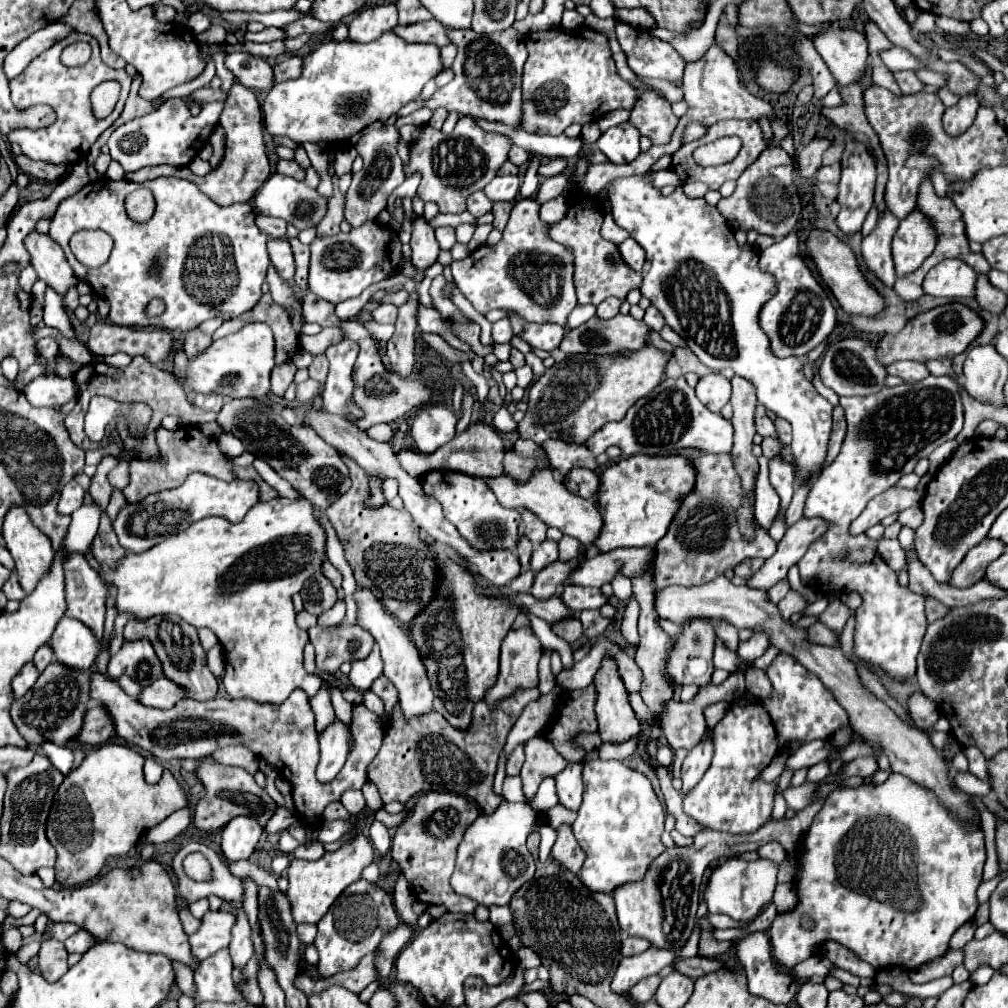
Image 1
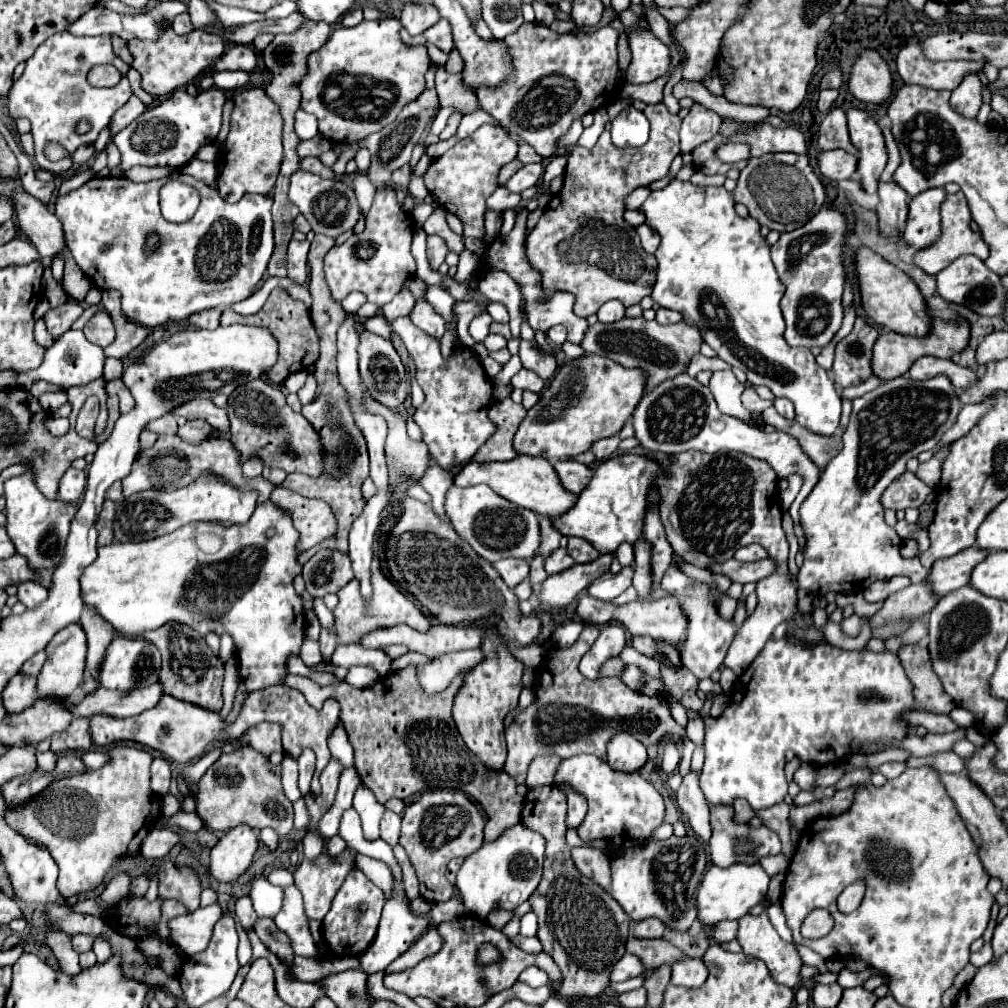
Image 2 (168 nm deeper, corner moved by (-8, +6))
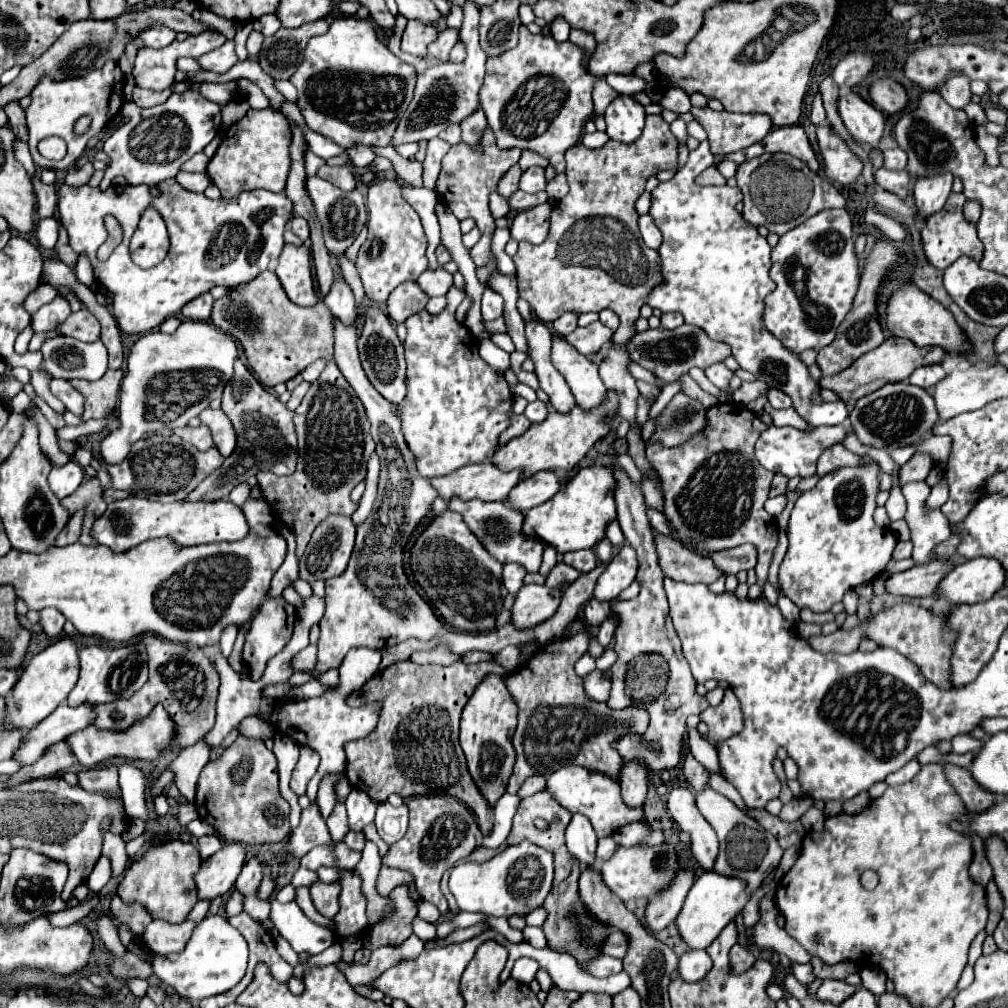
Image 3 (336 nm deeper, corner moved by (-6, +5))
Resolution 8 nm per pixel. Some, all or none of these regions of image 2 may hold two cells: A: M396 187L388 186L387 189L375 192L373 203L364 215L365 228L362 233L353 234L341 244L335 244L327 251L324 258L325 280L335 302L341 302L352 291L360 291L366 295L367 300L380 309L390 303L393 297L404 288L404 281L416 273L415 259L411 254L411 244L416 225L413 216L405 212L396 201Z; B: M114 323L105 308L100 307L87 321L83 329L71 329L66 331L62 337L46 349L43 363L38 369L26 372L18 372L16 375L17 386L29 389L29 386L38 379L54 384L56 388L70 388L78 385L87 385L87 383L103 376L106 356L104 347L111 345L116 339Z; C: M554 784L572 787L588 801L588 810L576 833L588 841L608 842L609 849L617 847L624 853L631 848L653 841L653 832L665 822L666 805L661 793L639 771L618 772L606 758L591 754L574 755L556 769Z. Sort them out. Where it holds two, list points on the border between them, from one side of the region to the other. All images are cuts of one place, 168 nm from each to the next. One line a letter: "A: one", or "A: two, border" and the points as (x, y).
A: one
B: two, border (82, 329), (82, 333), (89, 340), (103, 348)
C: one

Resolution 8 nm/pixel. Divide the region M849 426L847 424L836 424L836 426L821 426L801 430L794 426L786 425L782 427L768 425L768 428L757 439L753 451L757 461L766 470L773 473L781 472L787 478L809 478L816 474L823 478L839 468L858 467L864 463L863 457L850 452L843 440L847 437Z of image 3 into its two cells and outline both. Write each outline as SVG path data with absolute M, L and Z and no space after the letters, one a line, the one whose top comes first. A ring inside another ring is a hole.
M836 424L836 426L821 426L801 430L794 426L786 425L782 427L768 425L768 428L757 439L753 451L757 461L766 470L773 473L781 472L787 478L809 478L816 474L818 458L826 448L842 444L847 437L849 426L847 424Z
M837 444L833 447L826 448L818 458L816 465L816 475L823 478L839 468L858 467L864 463L863 457L850 452L845 445Z

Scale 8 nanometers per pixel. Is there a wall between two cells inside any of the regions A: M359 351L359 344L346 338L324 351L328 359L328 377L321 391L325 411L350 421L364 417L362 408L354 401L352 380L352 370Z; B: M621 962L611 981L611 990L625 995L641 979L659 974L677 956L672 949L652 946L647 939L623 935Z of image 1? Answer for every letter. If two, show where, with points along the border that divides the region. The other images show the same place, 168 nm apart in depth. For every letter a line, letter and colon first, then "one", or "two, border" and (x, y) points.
A: one
B: two, border (651, 946), (636, 954), (622, 956)

